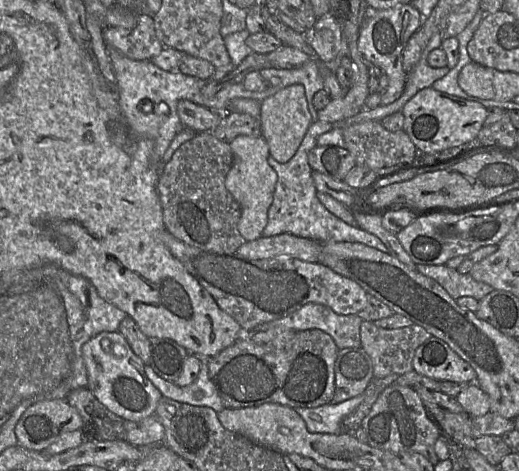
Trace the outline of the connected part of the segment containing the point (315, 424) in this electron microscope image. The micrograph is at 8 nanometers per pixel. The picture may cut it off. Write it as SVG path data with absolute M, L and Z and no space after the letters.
M358 395L336 404L325 404L316 408L294 408L303 418L311 433L342 434L343 419L362 402L364 395Z

